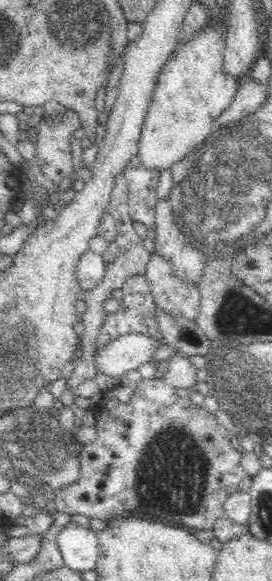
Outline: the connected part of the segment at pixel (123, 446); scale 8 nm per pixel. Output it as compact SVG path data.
M177 352L169 358L165 377L142 379L129 404L110 398L103 406L92 407L96 418L96 440L80 446L79 479L55 491L57 511L106 521L138 516L192 531L209 530L224 516L227 497L239 491L239 484L247 478L241 466L245 450L233 450L231 443L235 441L234 435L215 419L215 413L220 408L211 392L205 396L202 406L194 405L189 398L177 396L175 390L195 387L197 383L197 369L190 362L190 357Z

